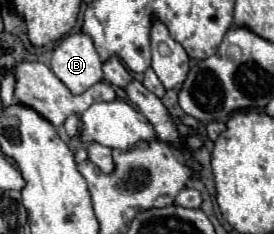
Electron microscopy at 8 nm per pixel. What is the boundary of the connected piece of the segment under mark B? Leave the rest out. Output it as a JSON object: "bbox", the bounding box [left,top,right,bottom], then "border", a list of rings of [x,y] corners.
{"bbox":[52,33,102,93],"border":[[[84,33],[66,35],[52,53],[52,71],[74,93],[84,93],[94,83],[102,81],[102,61],[94,43]]]}

